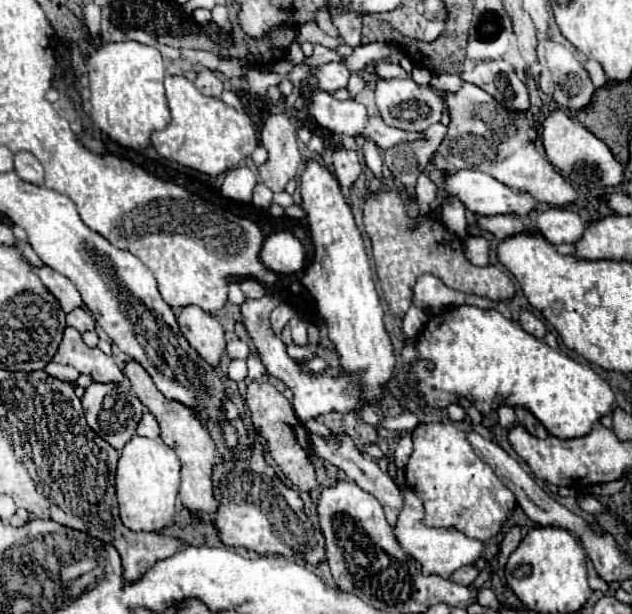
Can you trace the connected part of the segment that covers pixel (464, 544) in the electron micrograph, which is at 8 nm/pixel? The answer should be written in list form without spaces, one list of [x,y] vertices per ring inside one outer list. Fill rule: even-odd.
[[[402,489],[402,493],[406,497],[406,507],[402,507],[402,515],[398,515],[394,535],[396,535],[398,543],[402,543],[404,551],[414,555],[414,559],[418,559],[422,563],[422,573],[426,573],[426,575],[436,573],[444,579],[450,579],[454,571],[458,571],[464,565],[472,565],[482,557],[482,553],[486,549],[484,541],[470,539],[464,533],[460,533],[458,529],[434,529],[434,527],[424,525],[422,499],[412,489]]]

